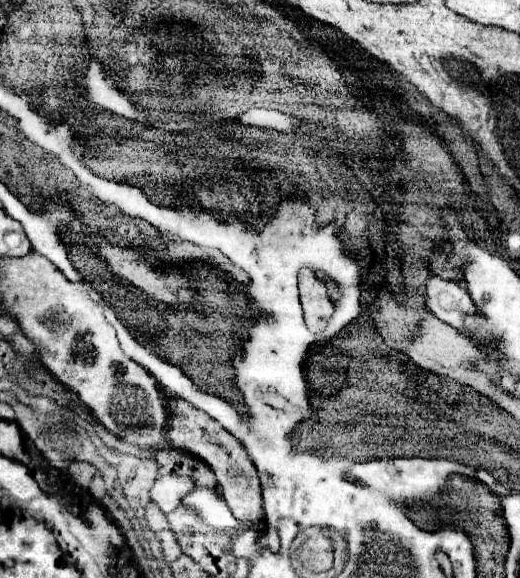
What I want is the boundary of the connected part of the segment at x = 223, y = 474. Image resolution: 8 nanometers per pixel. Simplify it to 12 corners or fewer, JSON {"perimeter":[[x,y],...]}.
{"perimeter":[[192,406],[168,444],[204,460],[244,528],[262,530],[260,478],[244,446]]}

